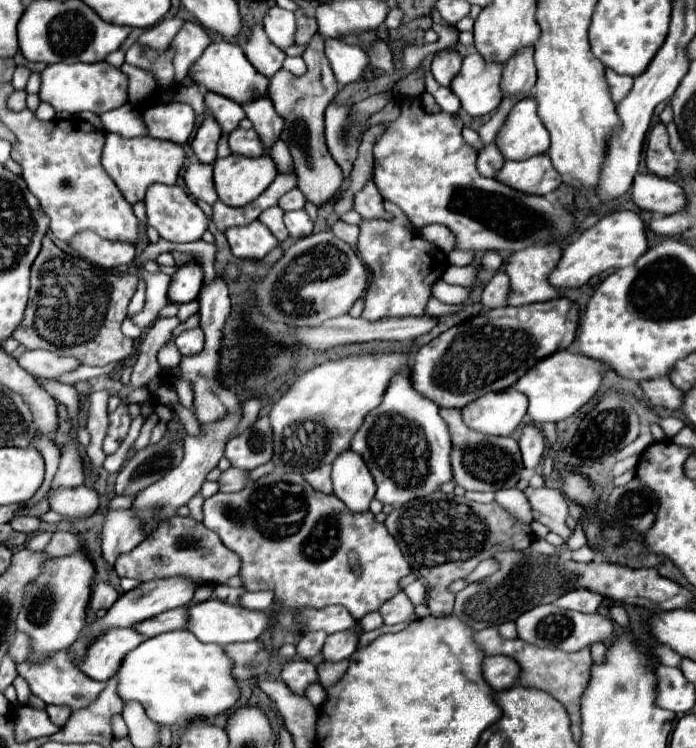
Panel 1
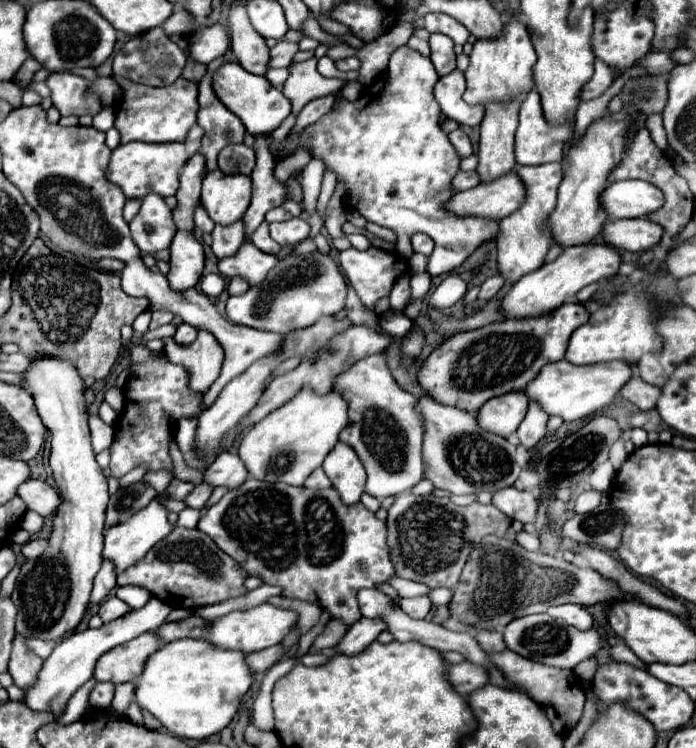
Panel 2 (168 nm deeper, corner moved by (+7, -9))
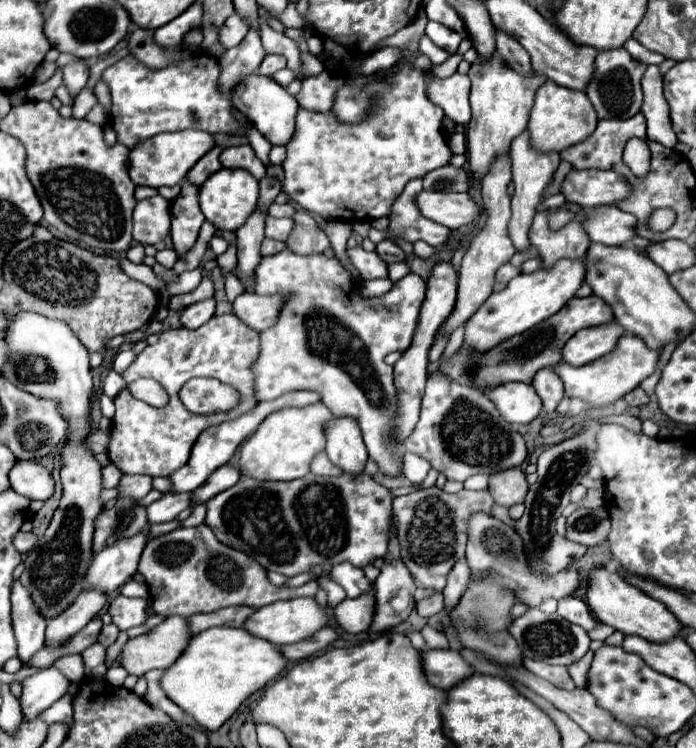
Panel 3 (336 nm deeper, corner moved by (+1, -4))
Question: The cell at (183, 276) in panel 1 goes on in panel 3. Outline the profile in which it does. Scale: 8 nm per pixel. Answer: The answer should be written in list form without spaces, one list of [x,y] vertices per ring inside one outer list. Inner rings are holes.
[[[183,181],[179,197],[171,203],[171,237],[177,255],[191,249],[203,221],[205,217],[199,209],[199,189]]]

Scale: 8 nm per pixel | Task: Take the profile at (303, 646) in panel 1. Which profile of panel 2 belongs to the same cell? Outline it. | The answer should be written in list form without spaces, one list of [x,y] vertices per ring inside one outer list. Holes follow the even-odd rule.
[[[329,620],[327,628],[323,630],[323,634],[319,634],[313,642],[315,650],[325,650],[325,648],[333,648],[345,634],[347,626],[341,620]]]

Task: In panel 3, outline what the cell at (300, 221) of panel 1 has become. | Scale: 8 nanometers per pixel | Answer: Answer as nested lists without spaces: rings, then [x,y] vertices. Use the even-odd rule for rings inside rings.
[[[269,215],[265,219],[265,237],[269,237],[269,239],[287,241],[291,229],[293,229],[293,221],[291,219],[273,219]]]

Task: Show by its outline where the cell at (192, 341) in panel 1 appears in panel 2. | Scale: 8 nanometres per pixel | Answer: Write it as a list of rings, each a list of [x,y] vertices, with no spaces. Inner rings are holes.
[[[185,322],[177,326],[177,334],[173,336],[173,340],[175,340],[177,344],[181,344],[181,346],[189,346],[189,344],[193,344],[195,338],[197,338],[197,328],[193,328],[193,326],[185,324]]]

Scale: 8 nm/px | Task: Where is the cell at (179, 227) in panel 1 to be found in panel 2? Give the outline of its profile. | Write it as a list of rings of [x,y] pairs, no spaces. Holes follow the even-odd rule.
[[[147,194],[141,202],[139,214],[129,224],[131,236],[143,254],[155,254],[167,250],[177,234],[177,224],[173,220],[171,208],[165,204],[163,196]]]

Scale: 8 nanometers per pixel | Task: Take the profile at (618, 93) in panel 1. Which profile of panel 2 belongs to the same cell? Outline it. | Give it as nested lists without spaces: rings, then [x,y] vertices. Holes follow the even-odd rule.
[[[595,60],[595,74],[591,76],[591,80],[585,84],[585,88],[581,90],[581,98],[583,100],[591,100],[591,98],[599,98],[611,84],[613,84],[613,70],[609,66],[605,66],[601,60]]]

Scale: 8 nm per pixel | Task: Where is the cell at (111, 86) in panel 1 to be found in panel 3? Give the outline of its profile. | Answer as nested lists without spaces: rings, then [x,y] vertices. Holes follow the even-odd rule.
[[[77,59],[77,61],[71,61],[63,67],[63,83],[73,93],[73,97],[85,87],[87,79],[89,79],[87,59]]]

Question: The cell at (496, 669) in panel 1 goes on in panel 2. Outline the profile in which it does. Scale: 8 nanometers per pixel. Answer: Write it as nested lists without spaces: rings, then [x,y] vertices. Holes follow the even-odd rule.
[[[461,662],[461,664],[451,664],[449,670],[449,680],[453,684],[453,688],[461,694],[461,696],[469,696],[471,692],[483,688],[485,684],[489,684],[489,674],[485,666],[473,664],[473,662]]]

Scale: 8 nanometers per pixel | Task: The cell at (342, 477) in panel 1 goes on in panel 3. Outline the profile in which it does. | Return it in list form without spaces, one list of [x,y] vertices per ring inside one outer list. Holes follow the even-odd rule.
[[[333,417],[325,423],[327,445],[325,453],[331,463],[345,473],[359,475],[367,463],[367,447],[361,437],[359,423],[353,417]]]

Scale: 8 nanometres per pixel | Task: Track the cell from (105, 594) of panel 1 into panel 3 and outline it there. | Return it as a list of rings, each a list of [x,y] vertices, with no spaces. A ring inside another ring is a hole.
[[[117,595],[109,605],[109,613],[113,617],[113,623],[125,631],[129,627],[137,627],[147,621],[145,607],[147,607],[145,599],[129,599],[129,597]]]

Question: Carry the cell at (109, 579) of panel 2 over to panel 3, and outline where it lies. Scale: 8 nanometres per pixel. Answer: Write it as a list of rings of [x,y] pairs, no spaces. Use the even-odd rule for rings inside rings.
[[[93,591],[81,593],[71,607],[67,607],[61,615],[53,617],[47,623],[45,645],[53,647],[53,649],[61,647],[103,609],[105,601],[107,601],[107,597],[103,593],[93,593]]]

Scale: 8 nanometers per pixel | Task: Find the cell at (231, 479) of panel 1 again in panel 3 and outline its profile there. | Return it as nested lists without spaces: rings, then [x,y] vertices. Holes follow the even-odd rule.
[[[183,493],[183,495],[179,495],[179,497],[173,497],[173,495],[163,495],[161,499],[157,499],[157,501],[153,501],[151,505],[147,505],[145,507],[145,511],[147,511],[147,521],[149,523],[165,523],[165,521],[173,521],[173,519],[177,519],[177,515],[183,511],[183,509],[187,509],[187,507],[191,507],[191,501],[189,501],[191,497],[189,497],[189,493]]]

